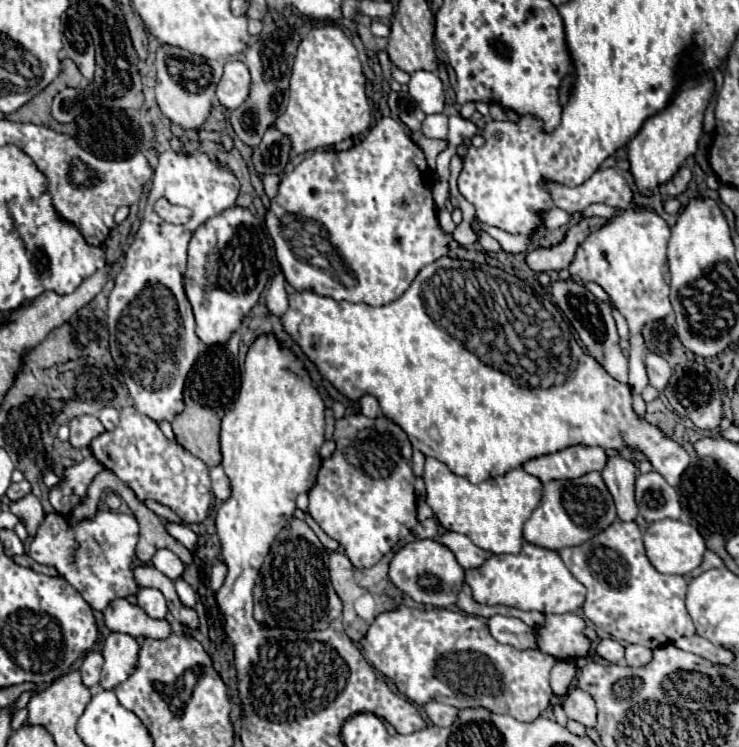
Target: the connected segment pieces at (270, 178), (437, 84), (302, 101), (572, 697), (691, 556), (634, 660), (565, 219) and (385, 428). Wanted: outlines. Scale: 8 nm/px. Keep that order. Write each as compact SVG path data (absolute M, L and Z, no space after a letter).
M262 175L262 185L264 185L264 191L266 191L266 195L268 195L270 199L276 195L278 181L280 181L278 175Z
M416 71L410 77L408 87L410 87L410 95L416 99L416 103L426 115L442 113L444 89L442 89L442 81L438 79L438 75L428 73L428 71Z
M336 25L314 27L298 45L290 77L290 101L274 127L292 139L292 153L304 153L366 133L370 119L366 77L350 37Z
M572 687L562 703L568 719L574 719L582 723L584 727L594 727L596 725L596 703L590 697L590 693L582 691L580 687Z
M662 519L650 523L644 533L644 547L654 569L664 575L686 575L694 571L702 563L702 555L706 551L704 537L698 533L698 529L674 519Z
M626 645L626 663L632 667L646 665L652 657L652 651L642 645Z
M552 209L550 213L542 215L544 229L550 229L552 231L552 229L558 229L558 227L564 227L564 225L570 223L570 217L572 217L572 213L566 213L562 209Z
M360 413L336 421L334 441L336 441L336 451L332 453L332 457L322 461L318 481L308 493L310 497L308 513L322 527L326 535L336 539L344 547L354 567L370 567L378 563L382 555L388 553L392 545L400 541L404 531L410 531L418 523L416 521L416 497L414 497L416 477L408 463L412 457L412 445L406 433L390 419L382 415L378 419L368 419Z

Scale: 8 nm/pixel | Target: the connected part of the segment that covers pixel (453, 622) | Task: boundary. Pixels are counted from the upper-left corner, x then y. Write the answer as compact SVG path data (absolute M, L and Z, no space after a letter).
M398 607L394 611L380 613L370 625L366 637L362 639L364 659L386 675L402 695L412 703L424 705L426 701L440 701L450 707L486 707L492 713L506 713L518 721L534 721L548 705L552 689L548 675L552 665L558 661L538 649L520 651L510 645L500 645L484 625L482 617L466 615L450 609L430 609L420 611L416 607Z

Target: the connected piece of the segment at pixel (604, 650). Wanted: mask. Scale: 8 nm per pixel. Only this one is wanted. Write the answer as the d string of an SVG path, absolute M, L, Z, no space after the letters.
M602 639L596 645L596 653L610 663L624 663L624 645L614 639Z

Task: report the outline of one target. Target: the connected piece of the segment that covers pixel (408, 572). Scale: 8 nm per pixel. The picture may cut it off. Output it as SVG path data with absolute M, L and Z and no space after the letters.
M422 539L404 545L390 561L388 567L390 581L416 603L432 607L454 605L458 589L464 585L464 569L458 565L456 557L444 545L438 545L434 539Z

